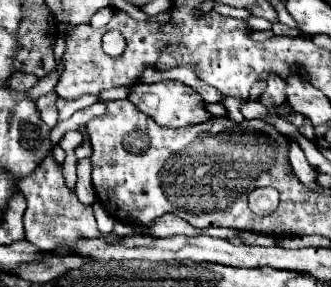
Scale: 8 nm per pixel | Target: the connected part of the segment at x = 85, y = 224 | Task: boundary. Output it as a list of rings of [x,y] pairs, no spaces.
[[[48,156],[36,172],[24,176],[18,182],[20,192],[26,196],[28,208],[24,214],[24,230],[26,240],[38,248],[50,252],[50,248],[62,248],[62,244],[74,244],[78,238],[94,238],[96,236],[96,222],[92,214],[92,206],[80,204],[70,188],[66,188],[62,178],[62,168]]]

